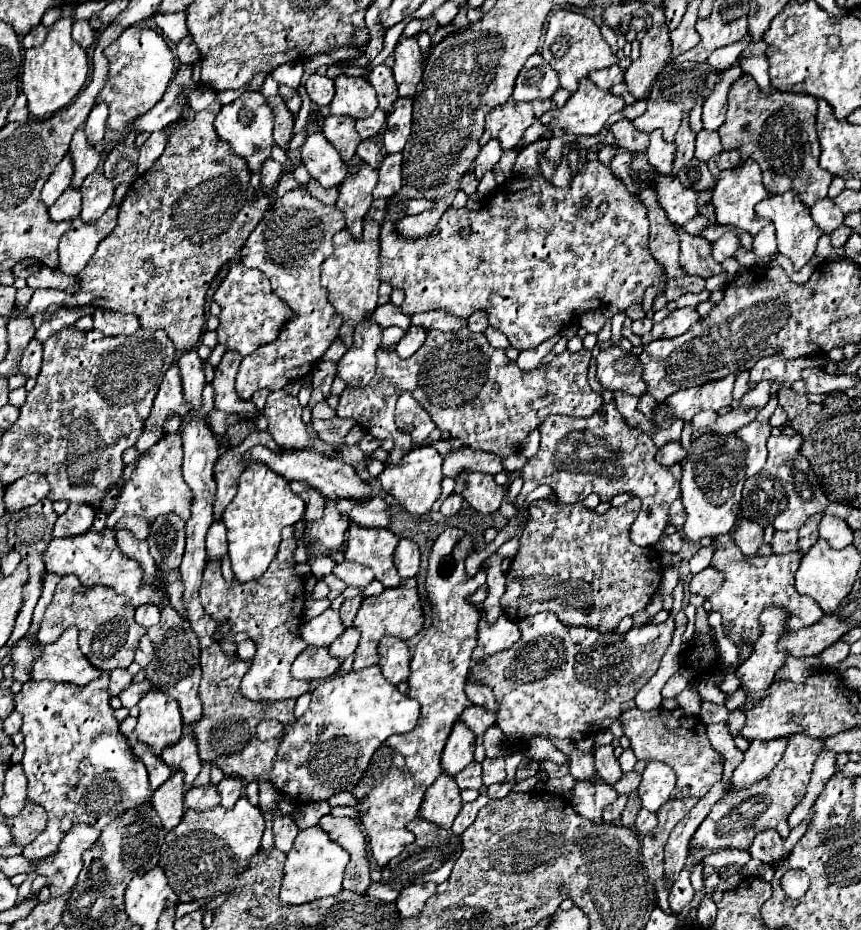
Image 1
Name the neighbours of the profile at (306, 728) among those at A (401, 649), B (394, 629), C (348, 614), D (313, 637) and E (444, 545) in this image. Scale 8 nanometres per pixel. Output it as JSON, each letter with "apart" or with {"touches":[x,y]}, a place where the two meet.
{"A":{"touches":[385,677]},"B":{"touches":[364,667]},"C":"apart","D":"apart","E":{"touches":[390,736]}}

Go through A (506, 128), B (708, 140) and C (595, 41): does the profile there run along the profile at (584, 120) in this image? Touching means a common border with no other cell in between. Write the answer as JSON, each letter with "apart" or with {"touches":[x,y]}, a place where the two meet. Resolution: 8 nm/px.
{"A":{"touches":[547,111]},"B":"apart","C":{"touches":[578,84]}}

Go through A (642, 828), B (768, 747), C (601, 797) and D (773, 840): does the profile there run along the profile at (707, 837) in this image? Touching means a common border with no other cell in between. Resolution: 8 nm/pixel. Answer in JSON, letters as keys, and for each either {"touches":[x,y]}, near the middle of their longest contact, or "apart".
{"A":"apart","B":{"touches":[767,775]},"C":"apart","D":{"touches":[762,830]}}

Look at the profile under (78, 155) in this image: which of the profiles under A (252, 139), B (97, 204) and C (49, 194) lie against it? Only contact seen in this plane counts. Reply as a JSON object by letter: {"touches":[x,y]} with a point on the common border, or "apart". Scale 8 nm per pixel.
{"A":"apart","B":{"touches":[85,177]},"C":{"touches":[72,167]}}

